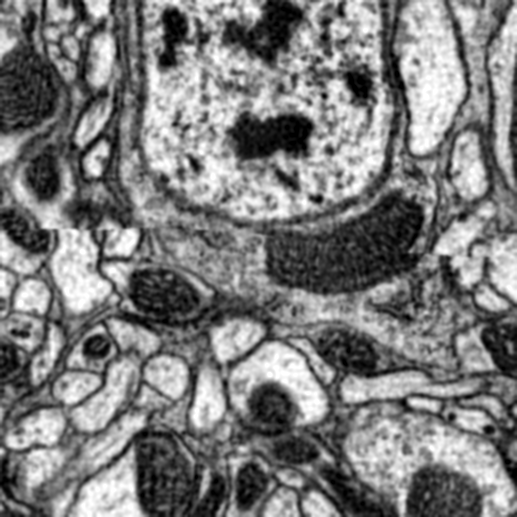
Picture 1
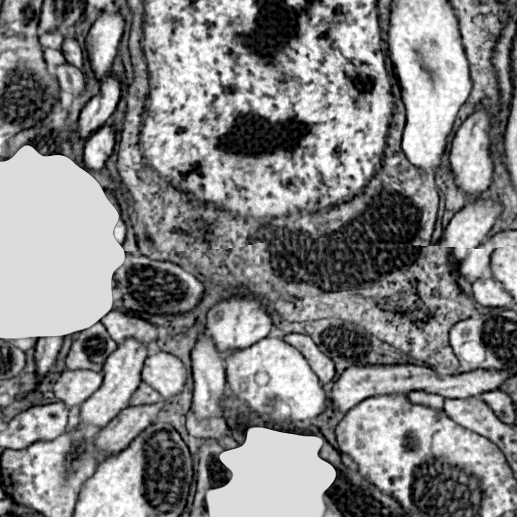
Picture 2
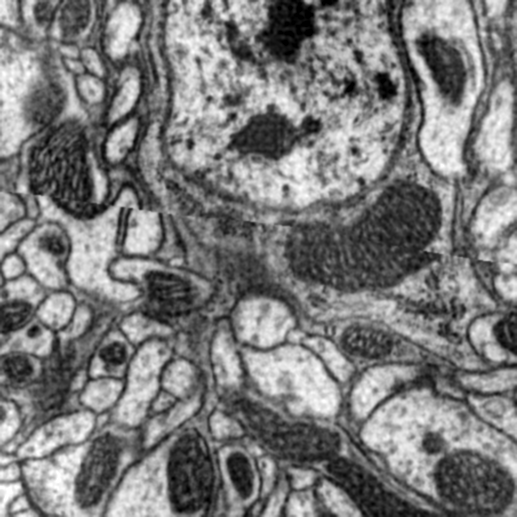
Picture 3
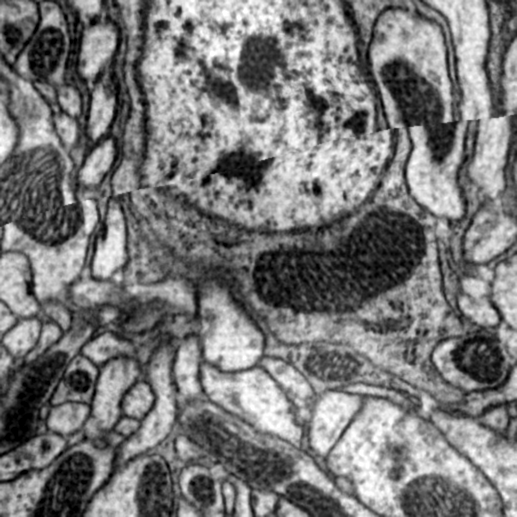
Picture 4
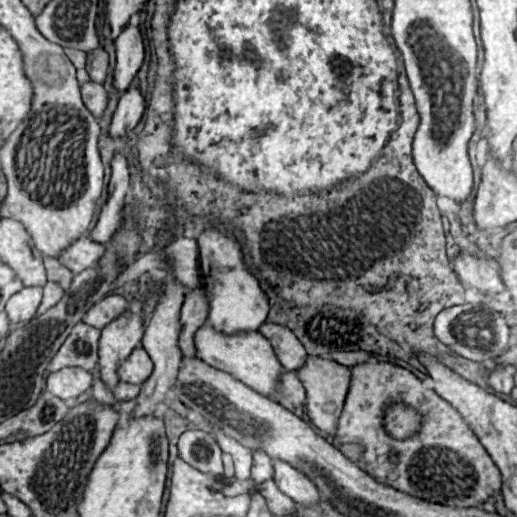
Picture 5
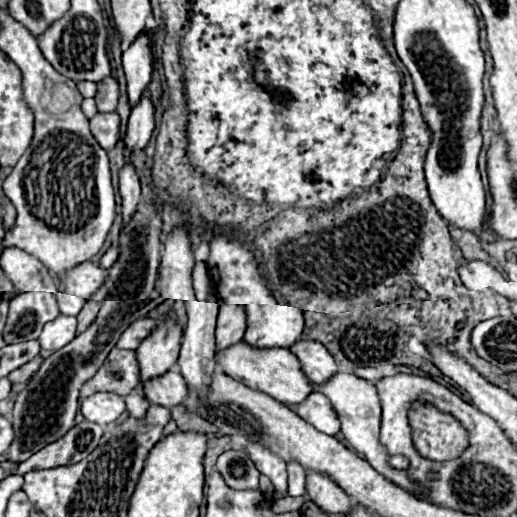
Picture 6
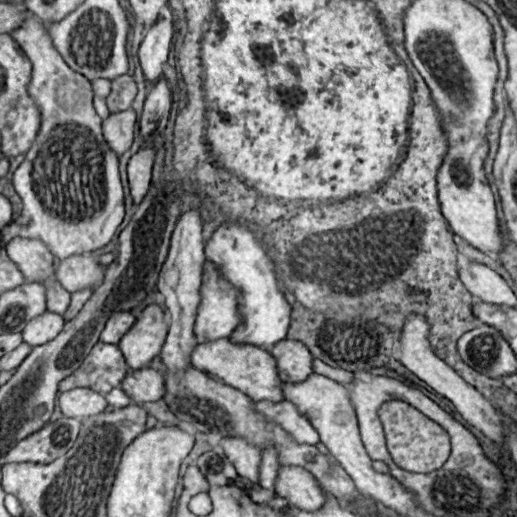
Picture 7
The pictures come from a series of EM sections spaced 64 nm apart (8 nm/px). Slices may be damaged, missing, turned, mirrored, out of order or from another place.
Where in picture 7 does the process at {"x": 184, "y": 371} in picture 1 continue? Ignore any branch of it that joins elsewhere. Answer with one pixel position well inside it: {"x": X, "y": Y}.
{"x": 146, "y": 385}

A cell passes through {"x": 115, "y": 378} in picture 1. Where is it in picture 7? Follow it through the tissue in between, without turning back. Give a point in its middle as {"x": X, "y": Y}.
{"x": 143, "y": 343}

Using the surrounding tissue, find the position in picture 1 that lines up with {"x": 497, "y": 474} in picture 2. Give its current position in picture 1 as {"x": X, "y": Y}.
{"x": 496, "y": 475}

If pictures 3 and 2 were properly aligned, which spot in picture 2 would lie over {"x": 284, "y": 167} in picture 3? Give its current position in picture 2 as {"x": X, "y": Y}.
{"x": 266, "y": 167}

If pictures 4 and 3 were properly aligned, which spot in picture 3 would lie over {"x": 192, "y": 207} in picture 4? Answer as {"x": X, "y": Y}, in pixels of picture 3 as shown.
{"x": 205, "y": 179}

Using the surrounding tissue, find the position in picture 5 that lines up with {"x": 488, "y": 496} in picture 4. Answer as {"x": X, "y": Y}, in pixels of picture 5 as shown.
{"x": 488, "y": 469}

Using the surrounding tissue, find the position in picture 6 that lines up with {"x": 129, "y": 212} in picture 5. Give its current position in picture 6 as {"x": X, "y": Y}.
{"x": 140, "y": 238}

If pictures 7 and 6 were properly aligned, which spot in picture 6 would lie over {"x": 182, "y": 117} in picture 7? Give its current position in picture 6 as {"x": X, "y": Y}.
{"x": 170, "y": 119}

